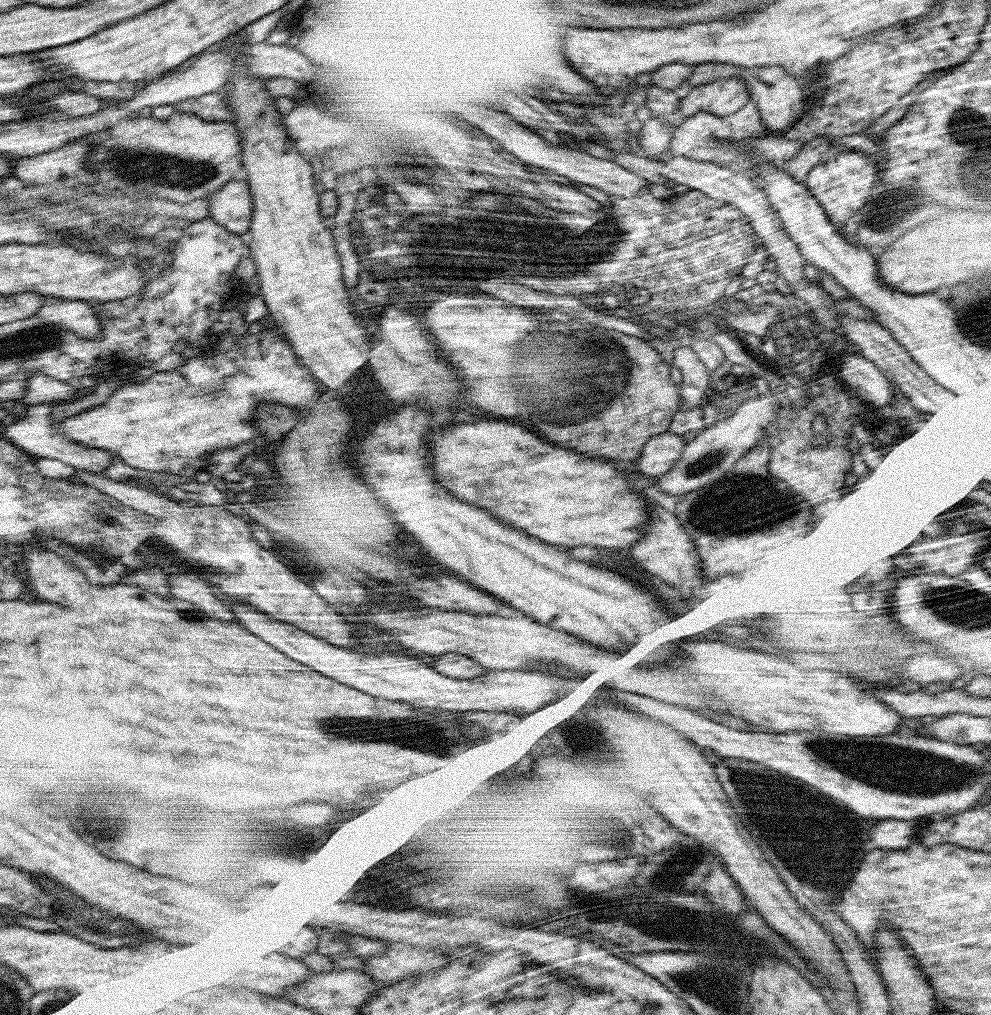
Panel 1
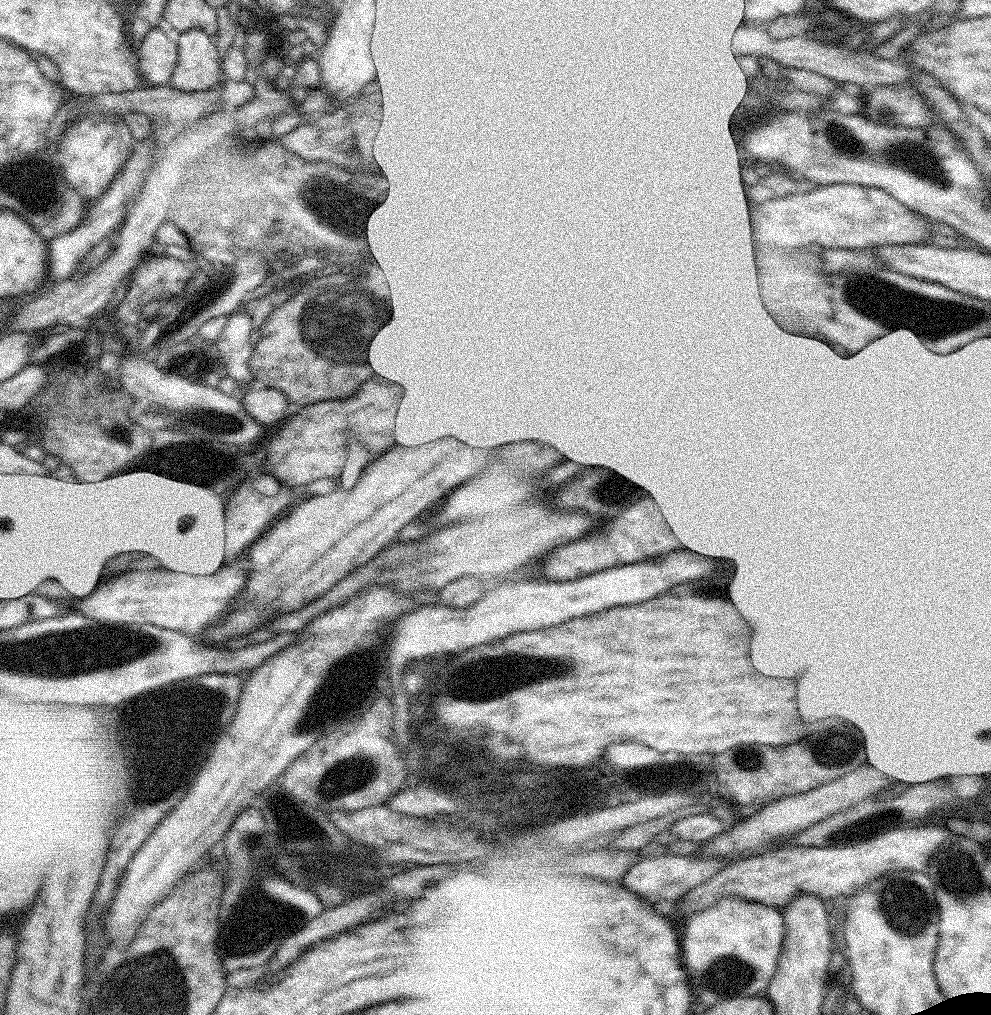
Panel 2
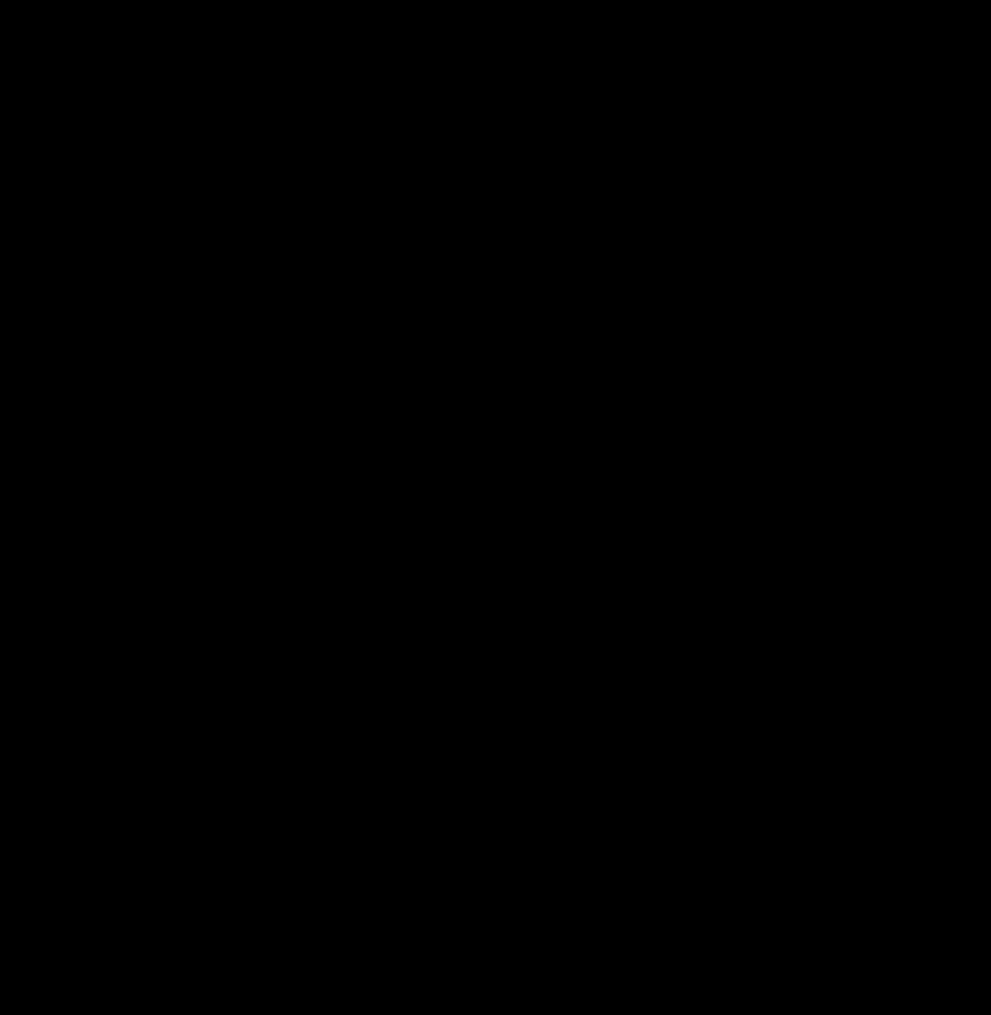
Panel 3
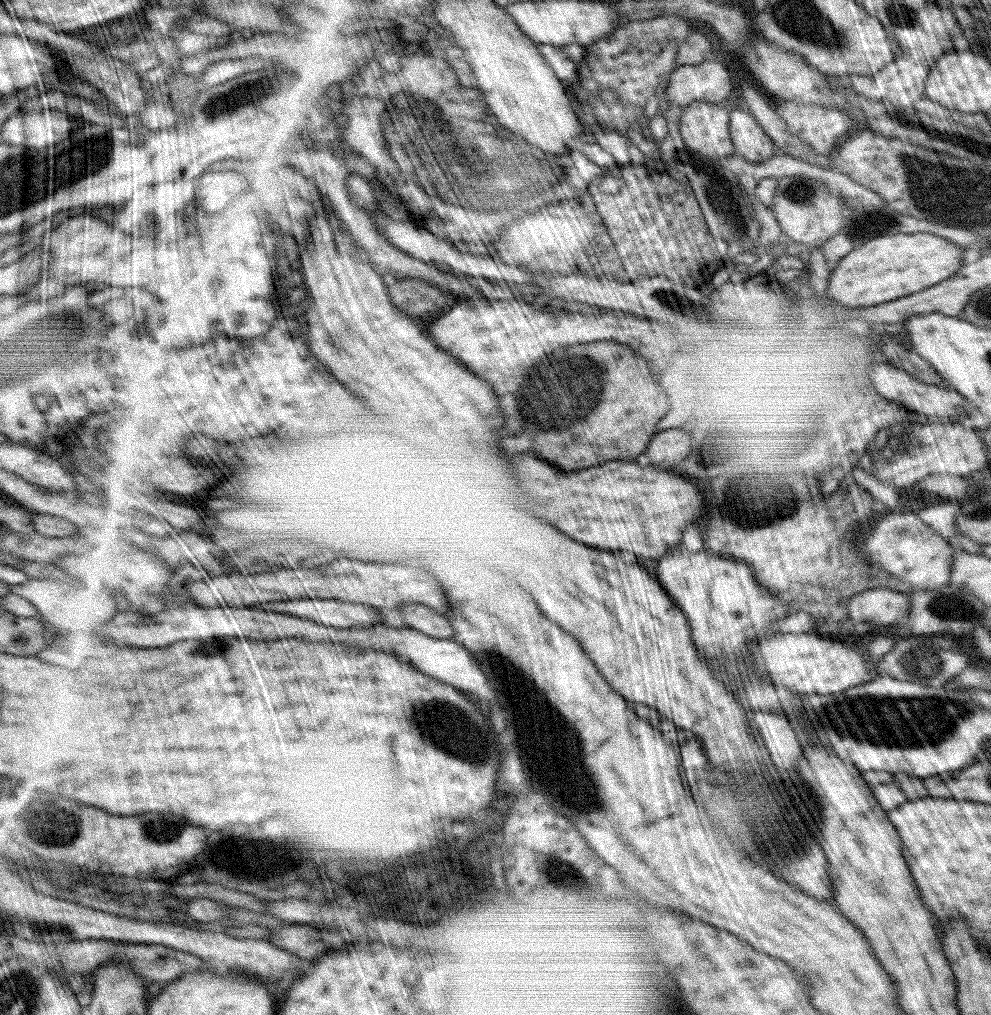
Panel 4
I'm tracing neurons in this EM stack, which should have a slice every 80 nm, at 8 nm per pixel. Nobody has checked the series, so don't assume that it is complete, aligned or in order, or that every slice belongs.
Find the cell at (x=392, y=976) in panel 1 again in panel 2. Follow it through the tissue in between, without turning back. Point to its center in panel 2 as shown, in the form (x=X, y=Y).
(x=608, y=865)

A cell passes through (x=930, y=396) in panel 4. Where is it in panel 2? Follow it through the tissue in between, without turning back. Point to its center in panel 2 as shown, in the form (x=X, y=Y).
(x=12, y=395)

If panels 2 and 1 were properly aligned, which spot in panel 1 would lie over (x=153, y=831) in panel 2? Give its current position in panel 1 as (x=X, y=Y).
(x=819, y=916)

